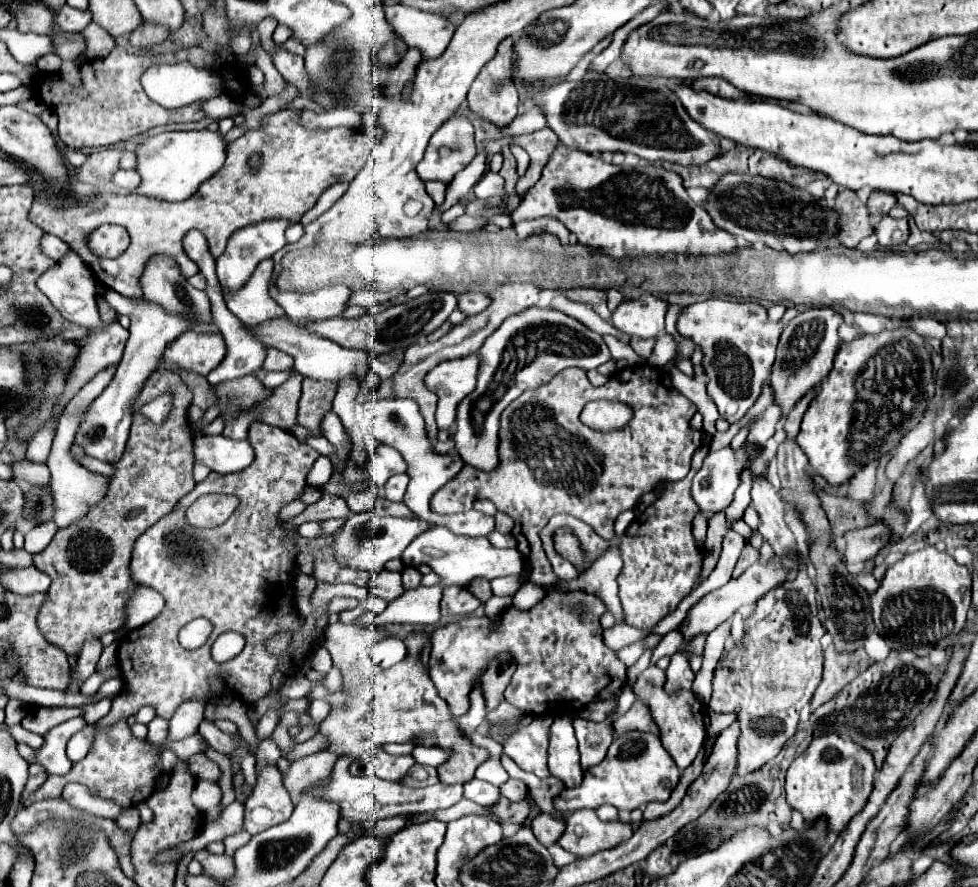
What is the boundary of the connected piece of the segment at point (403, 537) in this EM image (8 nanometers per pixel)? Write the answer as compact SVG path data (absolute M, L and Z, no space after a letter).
M353 513L345 525L335 533L335 543L333 543L333 551L335 557L351 569L359 569L359 571L369 571L371 577L375 577L383 565L389 559L401 557L401 553L405 551L405 547L425 529L429 529L431 525L419 519L403 519L403 517L379 517L369 513Z

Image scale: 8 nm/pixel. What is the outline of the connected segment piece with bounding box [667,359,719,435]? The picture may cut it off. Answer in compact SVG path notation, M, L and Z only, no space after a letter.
M675 359L667 365L671 369L671 375L675 377L675 389L681 391L687 399L691 399L697 405L697 411L703 415L703 429L709 435L715 435L715 421L719 419L719 411L715 411L715 403L711 403L711 397L705 391L705 377L703 379L691 379L683 375L675 367Z

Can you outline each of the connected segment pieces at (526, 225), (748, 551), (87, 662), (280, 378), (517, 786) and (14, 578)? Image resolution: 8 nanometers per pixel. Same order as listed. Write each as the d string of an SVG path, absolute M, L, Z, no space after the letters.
M539 217L539 219L531 219L531 221L517 223L517 225L515 225L515 231L519 233L521 239L525 239L527 235L533 235L533 233L549 231L549 233L559 235L559 239L561 239L565 245L571 243L571 231L567 231L567 227L563 227L563 223L559 223L557 219L551 219L551 217Z
M747 543L745 549L743 549L743 553L741 553L741 557L739 557L739 561L737 561L737 565L735 565L733 577L739 577L739 575L741 575L747 567L751 567L757 559L759 559L759 551Z
M89 639L87 643L83 643L83 651L79 655L79 663L77 663L77 673L75 677L71 677L71 685L69 691L79 691L79 685L91 675L95 673L95 667L99 663L103 645L101 639Z
M289 369L289 371L279 371L279 373L269 373L269 371L257 371L255 373L267 387L279 387L281 383L285 383L289 377L293 377L295 375L295 369Z
M507 779L507 783L501 787L501 795L511 801L523 801L527 797L527 787L519 779Z
M34 565L27 568L3 569L3 577L1 583L7 591L19 593L19 595L33 595L39 591L47 591L51 585L51 577L40 572Z

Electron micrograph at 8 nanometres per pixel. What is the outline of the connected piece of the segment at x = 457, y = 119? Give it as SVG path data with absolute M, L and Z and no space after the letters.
M455 113L451 115L431 137L429 147L425 151L425 157L421 161L421 165L417 165L417 173L423 181L441 181L445 185L449 185L453 181L453 177L463 171L475 157L475 129L473 123L463 115L463 113Z

